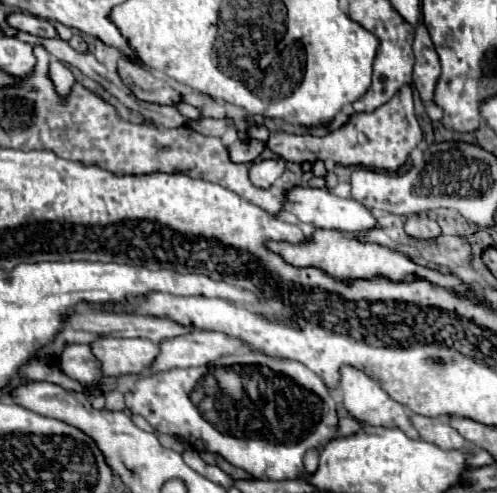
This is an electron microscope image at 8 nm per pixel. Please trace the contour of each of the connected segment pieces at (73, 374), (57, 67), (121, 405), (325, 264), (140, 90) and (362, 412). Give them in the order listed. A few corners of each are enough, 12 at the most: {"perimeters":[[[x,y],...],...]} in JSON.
{"perimeters":[[[67,344],[59,370],[77,382],[97,382],[99,362],[89,346]],[[53,60],[49,74],[57,92],[67,96],[75,82],[69,66]],[[113,390],[105,396],[107,410],[125,410],[123,394]],[[337,230],[309,242],[267,242],[293,266],[339,280],[425,278],[467,290],[457,276],[423,268],[399,250],[361,244]],[[117,62],[123,84],[143,102],[181,102],[181,94],[139,64]],[[341,368],[347,412],[417,440],[405,406],[365,372]]]}

